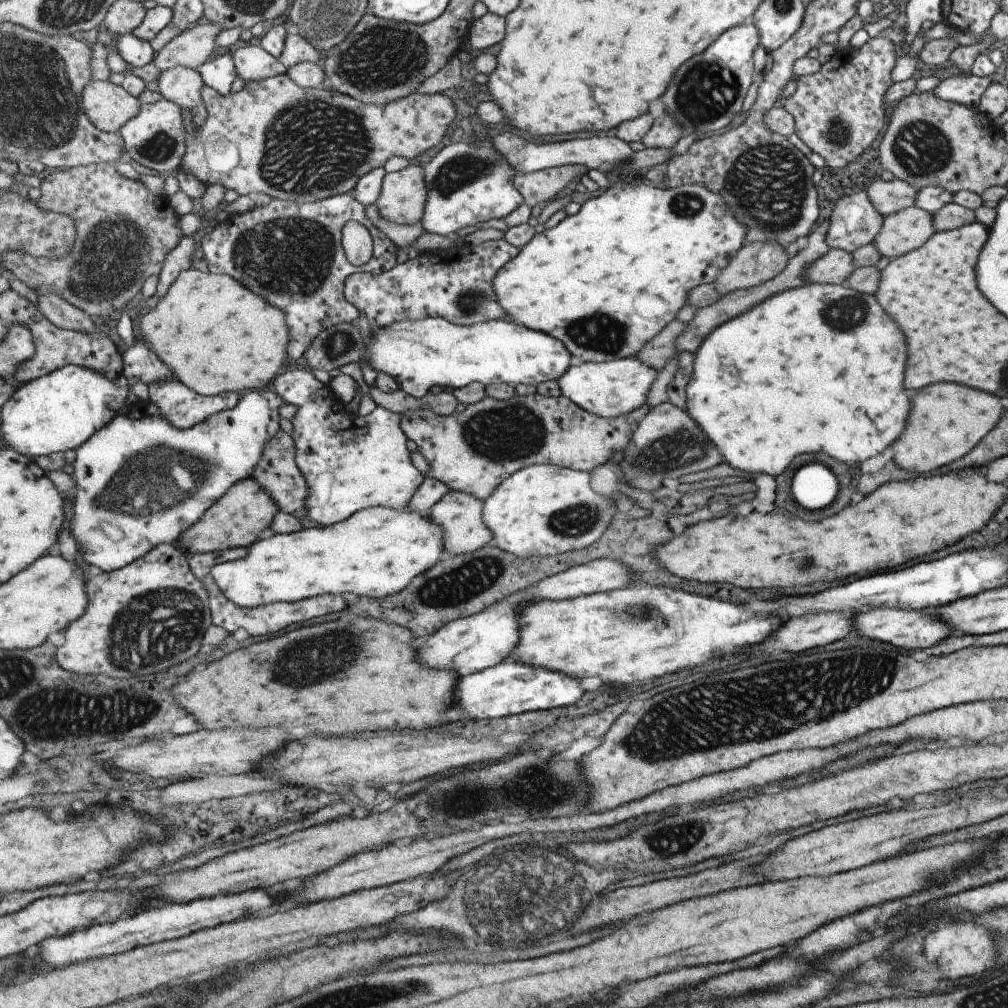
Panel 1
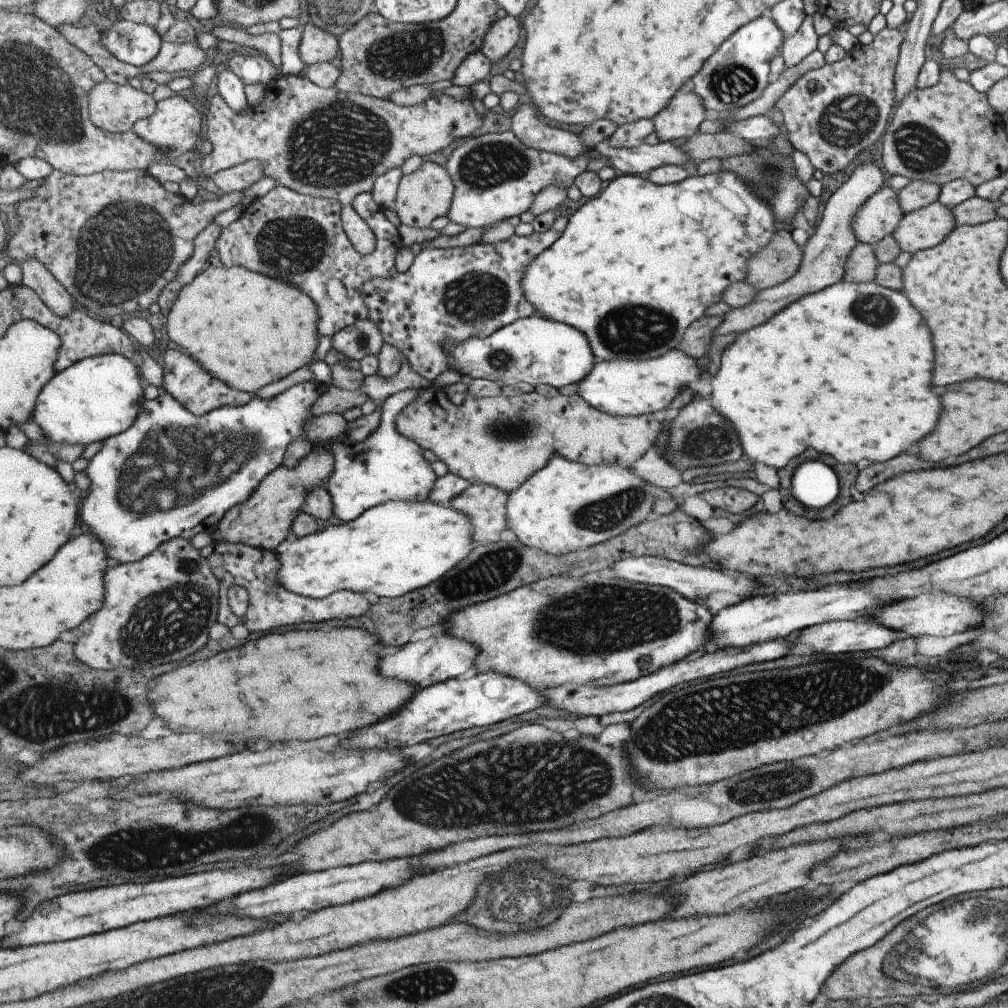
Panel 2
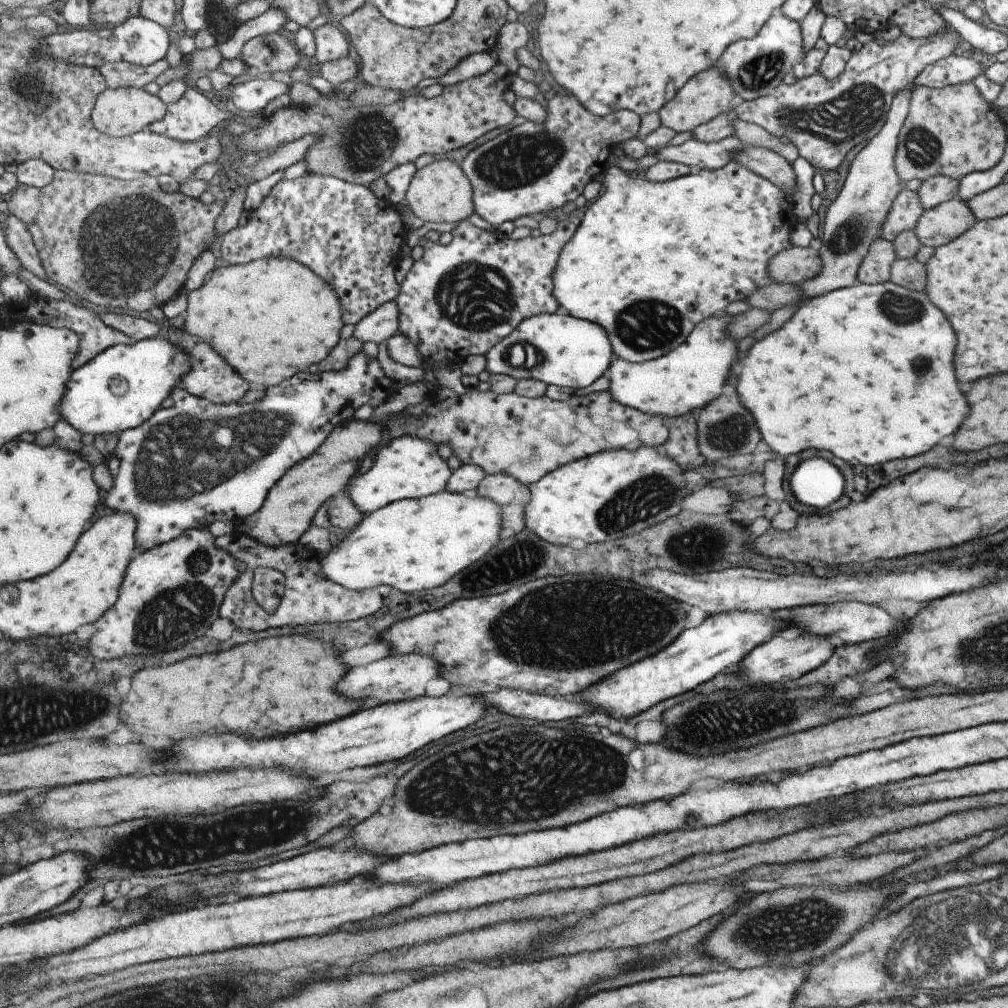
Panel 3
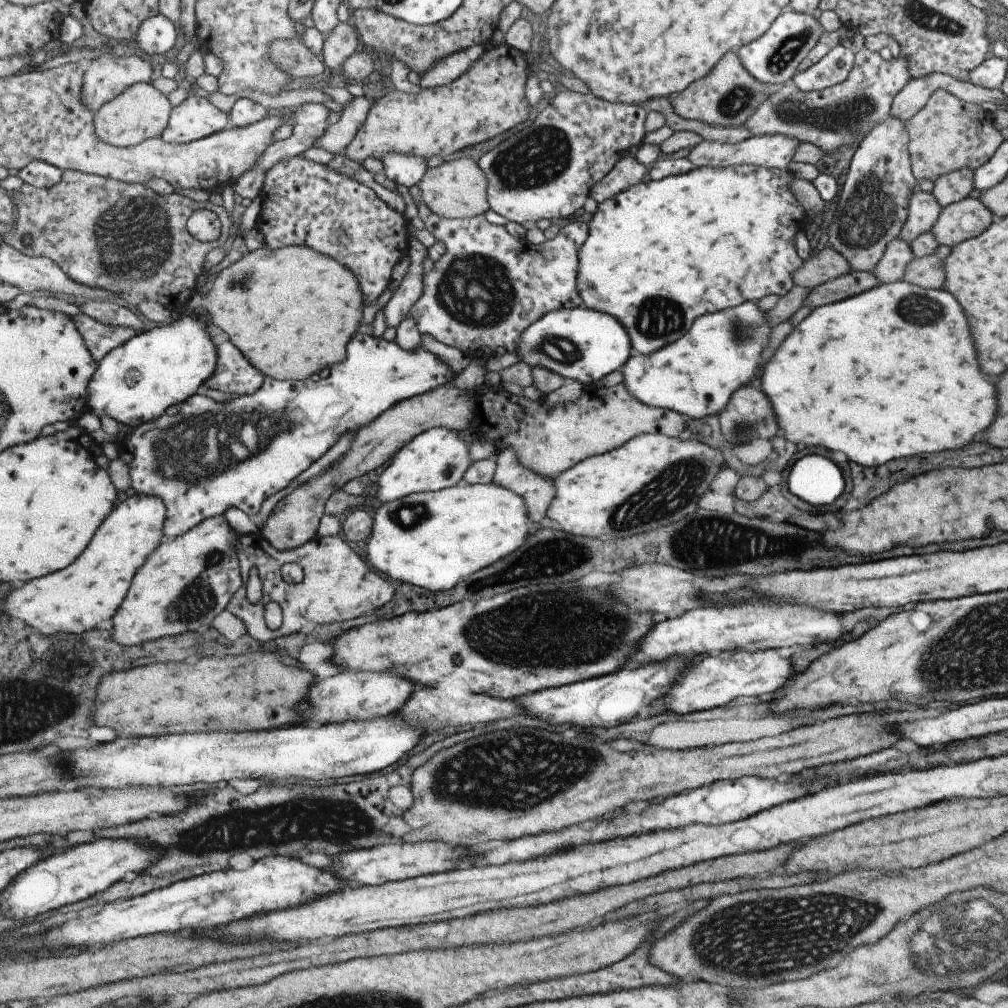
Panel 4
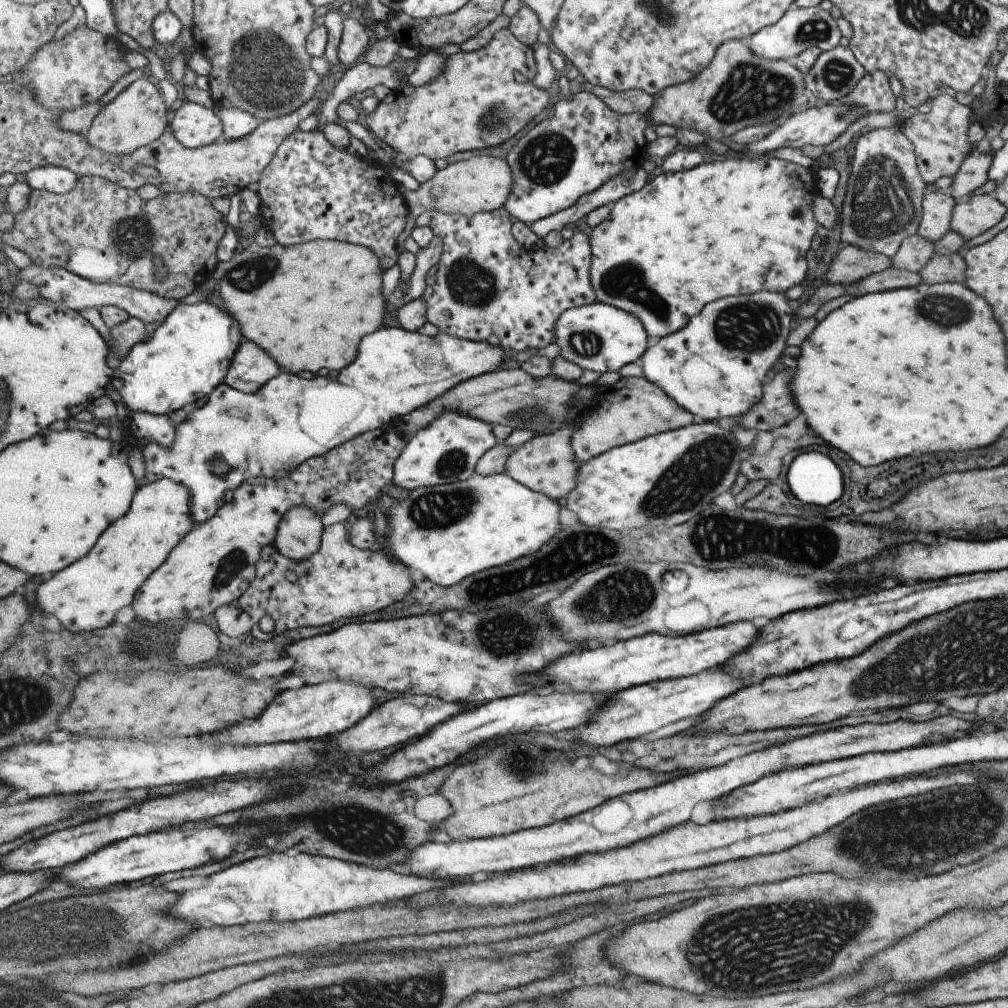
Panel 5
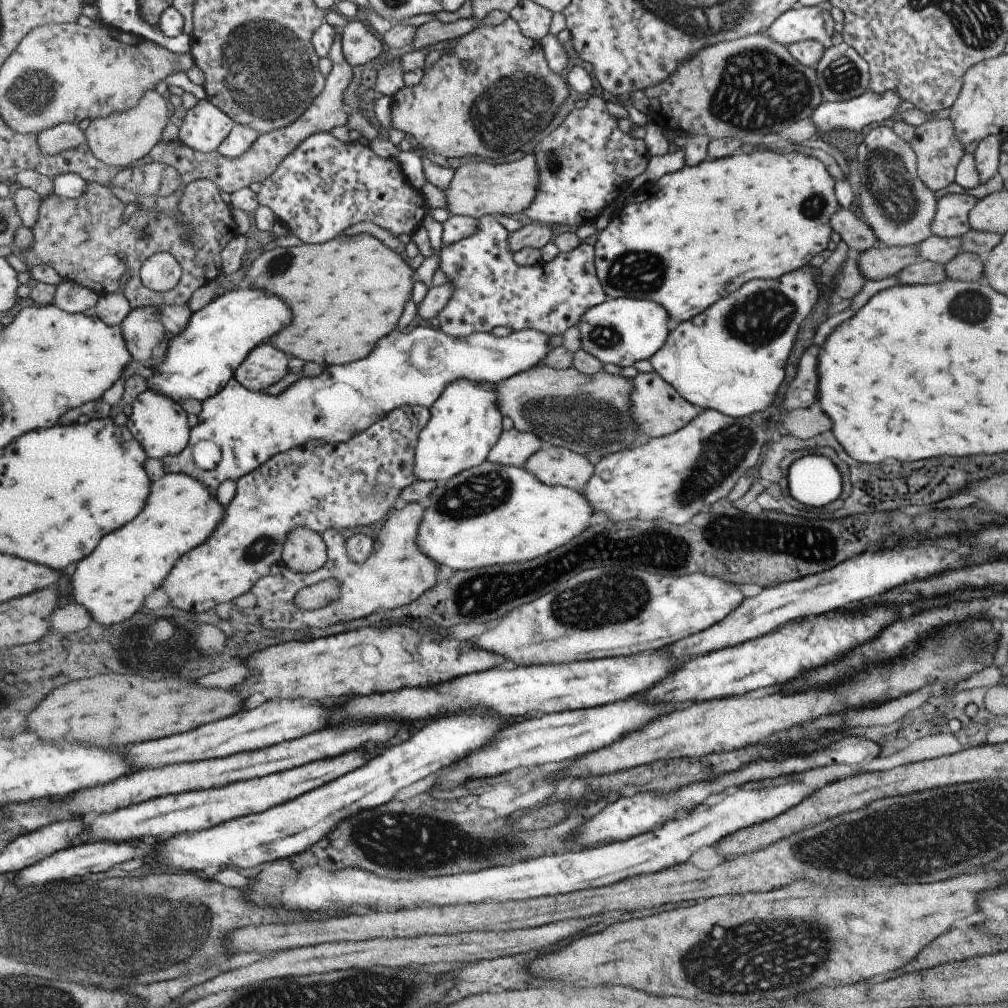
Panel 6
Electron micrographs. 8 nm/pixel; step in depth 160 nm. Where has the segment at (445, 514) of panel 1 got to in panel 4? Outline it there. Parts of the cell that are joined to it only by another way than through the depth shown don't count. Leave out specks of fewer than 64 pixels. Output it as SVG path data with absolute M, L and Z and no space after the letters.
M507 448L496 454L498 467L494 481L515 491L528 504L528 513L532 520L531 532L537 530L535 524L543 520L550 502L554 500L553 479L544 477L534 470L528 469L519 459L516 450Z

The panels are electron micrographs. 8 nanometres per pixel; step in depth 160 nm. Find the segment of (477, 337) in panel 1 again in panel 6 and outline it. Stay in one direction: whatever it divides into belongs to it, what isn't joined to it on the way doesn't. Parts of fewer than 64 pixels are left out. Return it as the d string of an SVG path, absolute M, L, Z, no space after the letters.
M615 297L587 309L575 327L579 329L581 349L595 355L603 364L609 362L624 367L653 356L663 346L671 326L667 311L656 302Z

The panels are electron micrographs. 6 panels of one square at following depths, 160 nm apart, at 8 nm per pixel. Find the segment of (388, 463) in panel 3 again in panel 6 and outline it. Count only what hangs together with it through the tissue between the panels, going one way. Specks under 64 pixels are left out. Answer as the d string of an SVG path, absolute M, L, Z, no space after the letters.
M469 379L453 381L430 408L432 415L425 425L416 448L414 469L420 480L445 483L464 470L482 465L498 444L503 430L503 413L495 385Z

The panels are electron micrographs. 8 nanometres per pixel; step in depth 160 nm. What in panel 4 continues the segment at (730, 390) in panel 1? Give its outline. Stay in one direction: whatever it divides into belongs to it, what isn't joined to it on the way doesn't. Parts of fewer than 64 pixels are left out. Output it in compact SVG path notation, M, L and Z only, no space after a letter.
M905 281L879 284L869 290L851 295L849 298L821 305L813 308L801 323L795 325L789 336L781 342L779 350L771 358L771 362L763 370L761 378L761 390L771 402L775 410L776 425L781 426L779 432L785 440L797 444L803 442L805 446L823 446L827 450L839 450L849 460L861 466L879 466L883 462L889 462L893 458L903 458L911 454L921 452L939 452L939 450L951 450L965 446L973 434L983 432L995 418L995 386L993 382L987 382L985 376L979 370L975 344L971 342L969 326L965 322L963 310L959 302L945 289L924 289L921 286L912 285Z

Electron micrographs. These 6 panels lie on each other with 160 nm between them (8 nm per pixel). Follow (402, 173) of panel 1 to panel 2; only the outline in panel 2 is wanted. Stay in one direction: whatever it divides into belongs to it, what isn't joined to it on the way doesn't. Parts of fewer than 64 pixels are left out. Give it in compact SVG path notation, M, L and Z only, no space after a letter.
M426 161L401 179L395 211L402 220L402 224L413 226L413 228L429 228L435 218L448 216L455 193L454 178L447 167L437 162Z

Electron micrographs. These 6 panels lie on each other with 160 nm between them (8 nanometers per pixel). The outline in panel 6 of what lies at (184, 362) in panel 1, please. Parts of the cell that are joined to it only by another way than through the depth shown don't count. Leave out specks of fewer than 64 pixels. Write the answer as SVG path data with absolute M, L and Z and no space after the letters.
M358 233L341 235L324 243L303 243L301 246L276 247L266 251L253 261L241 284L275 292L295 310L295 322L271 340L276 347L285 354L291 352L293 356L303 358L305 362L331 366L367 358L382 338L397 329L417 280L415 269L399 252L387 248L373 234Z

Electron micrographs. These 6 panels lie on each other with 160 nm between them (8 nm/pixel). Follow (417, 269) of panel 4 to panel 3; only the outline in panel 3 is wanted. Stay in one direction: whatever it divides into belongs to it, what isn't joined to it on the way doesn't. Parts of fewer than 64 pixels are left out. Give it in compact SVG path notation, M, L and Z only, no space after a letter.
M391 301L368 314L355 325L353 337L363 342L371 340L377 345L383 340L389 340L400 332L401 309L397 301Z

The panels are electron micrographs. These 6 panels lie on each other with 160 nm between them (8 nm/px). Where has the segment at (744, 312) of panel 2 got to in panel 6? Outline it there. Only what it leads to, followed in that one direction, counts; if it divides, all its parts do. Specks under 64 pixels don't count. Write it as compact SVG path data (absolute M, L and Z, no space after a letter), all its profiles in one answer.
M887 126L871 128L856 148L858 173L860 175L859 202L861 202L861 219L863 219L876 236L880 246L917 245L931 235L930 224L936 211L938 195L931 192L916 175L916 156L910 144L903 141Z

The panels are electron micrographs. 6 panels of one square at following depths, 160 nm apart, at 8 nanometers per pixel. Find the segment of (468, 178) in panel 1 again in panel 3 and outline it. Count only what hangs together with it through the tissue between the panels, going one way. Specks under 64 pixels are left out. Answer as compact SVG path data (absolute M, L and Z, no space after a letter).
M562 91L548 98L546 115L542 123L525 121L501 133L473 149L461 162L465 174L474 186L476 214L491 224L503 224L521 216L535 216L541 212L553 212L565 202L575 200L595 176L609 167L607 160L612 148L635 138L640 127L640 116L629 109L621 109L608 115L596 115L569 93Z

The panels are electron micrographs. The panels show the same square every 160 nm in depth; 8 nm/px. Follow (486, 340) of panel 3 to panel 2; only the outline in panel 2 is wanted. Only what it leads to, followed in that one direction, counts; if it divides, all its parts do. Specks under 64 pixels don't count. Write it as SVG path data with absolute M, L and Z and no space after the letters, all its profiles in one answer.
M557 216L551 228L543 233L533 232L528 236L513 235L498 243L479 241L466 247L435 248L430 241L421 243L422 251L414 258L413 264L394 279L371 279L364 284L363 292L370 310L370 318L382 330L387 343L399 347L409 364L423 378L433 380L443 372L452 370L448 350L442 343L453 339L462 343L470 338L482 339L495 334L500 328L513 324L519 319L532 317L538 312L536 306L526 297L523 288L524 275L539 254L553 245L562 236L568 218Z

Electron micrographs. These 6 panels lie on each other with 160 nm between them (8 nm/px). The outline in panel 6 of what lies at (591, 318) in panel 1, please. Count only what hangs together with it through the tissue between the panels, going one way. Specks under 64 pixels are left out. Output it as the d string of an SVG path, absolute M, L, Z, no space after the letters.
M765 149L757 150L757 152L751 152L751 154L733 154L733 156L719 158L719 160L712 159L711 162L705 159L699 164L693 166L683 165L679 170L676 170L671 174L664 174L661 178L659 178L659 180L657 180L657 182L643 184L635 196L635 202L623 205L621 210L619 210L621 213L617 214L615 218L612 218L610 222L608 222L607 226L596 234L597 240L595 240L593 245L593 266L595 274L597 274L599 282L602 283L602 289L607 298L614 299L615 297L629 297L636 299L649 299L656 302L658 305L661 305L667 311L672 325L689 320L695 315L703 312L703 310L705 310L707 306L711 306L713 302L717 302L719 298L723 298L723 296L727 296L727 294L735 292L735 290L737 290L737 288L739 288L743 282L747 282L747 280L751 280L751 278L777 278L777 276L781 276L781 274L785 274L785 272L791 272L791 270L801 268L803 265L806 265L809 260L815 256L815 254L819 254L821 250L825 250L827 242L829 242L829 234L831 234L832 231L829 224L829 219L835 211L841 209L837 197L833 192L834 184L834 179L827 173L825 166L823 163L821 163L821 161L819 161L819 159L815 159L813 156L803 155L797 151L787 152L787 154L779 154L779 152L771 152L771 150Z

